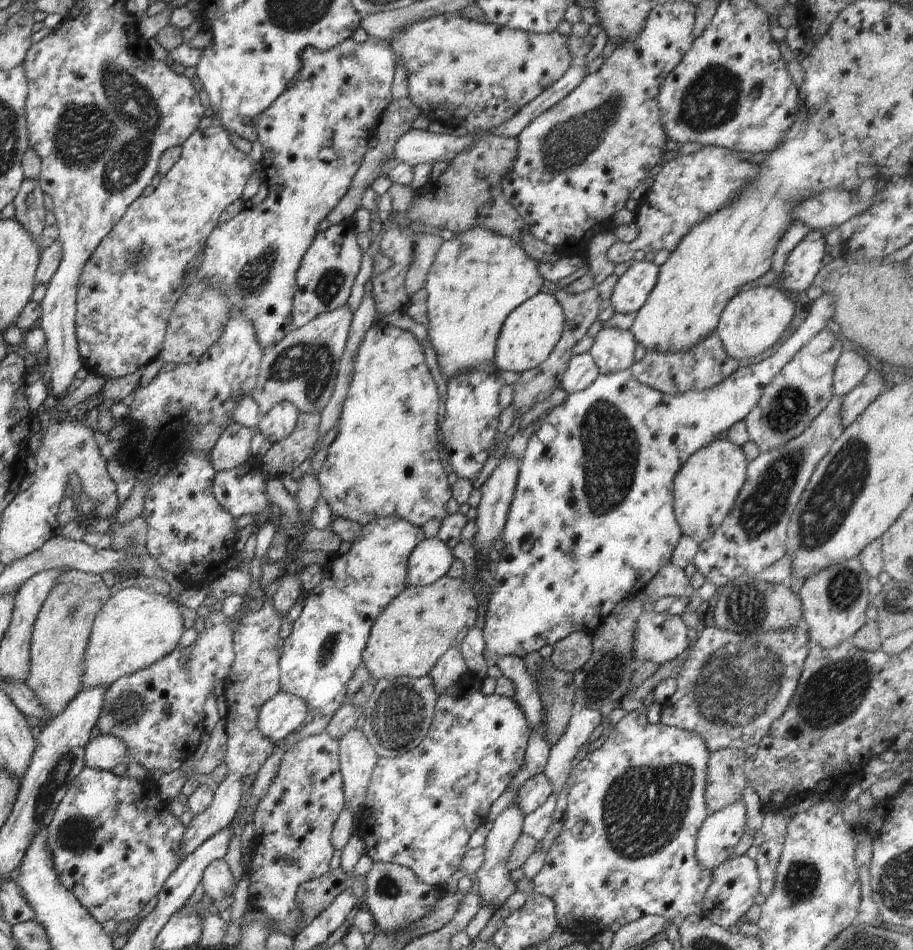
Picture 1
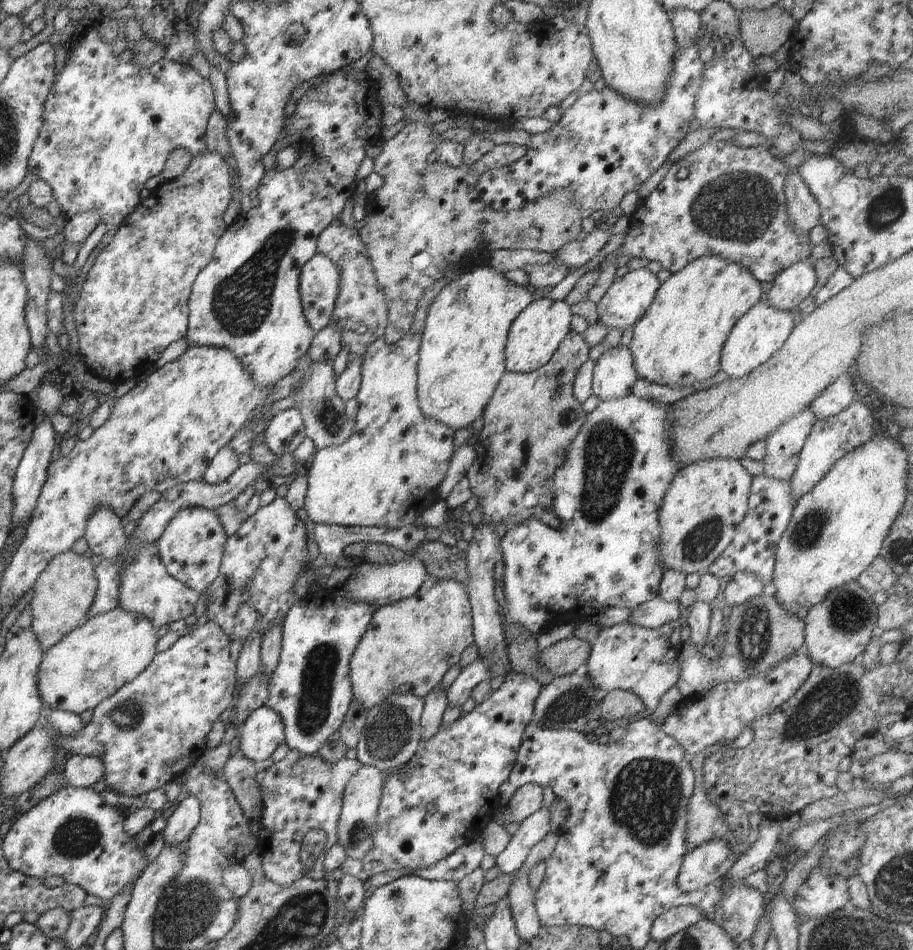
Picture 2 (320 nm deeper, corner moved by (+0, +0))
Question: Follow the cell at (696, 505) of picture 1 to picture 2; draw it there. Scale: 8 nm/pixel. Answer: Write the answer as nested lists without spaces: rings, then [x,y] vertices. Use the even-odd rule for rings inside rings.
[[[718,457],[677,470],[659,508],[659,565],[663,570],[704,574],[728,548],[748,510],[751,476],[739,460]]]

